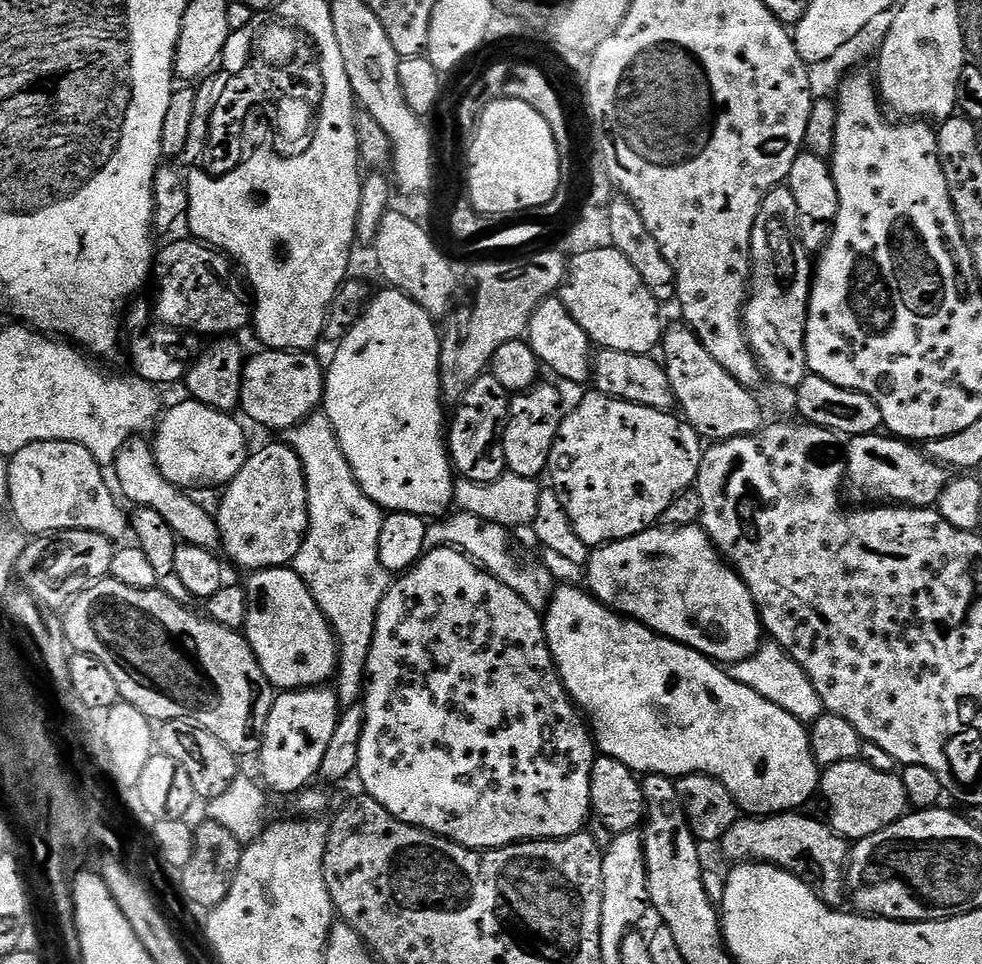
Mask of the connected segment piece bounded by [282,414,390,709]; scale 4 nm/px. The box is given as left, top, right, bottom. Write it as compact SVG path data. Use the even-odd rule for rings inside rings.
M323 414L307 416L298 426L283 433L282 440L294 450L294 454L298 454L302 462L308 495L308 533L304 535L294 567L302 582L306 582L314 602L318 602L324 617L332 623L332 632L336 635L336 644L340 648L340 660L336 663L334 677L334 691L340 700L341 709L346 709L361 703L366 687L368 655L376 629L378 606L388 593L390 583L390 573L385 570L378 558L378 537L381 533L384 512L361 490L360 483L350 470L350 462L346 462L346 454L342 454L342 446L338 442L336 431L328 416Z

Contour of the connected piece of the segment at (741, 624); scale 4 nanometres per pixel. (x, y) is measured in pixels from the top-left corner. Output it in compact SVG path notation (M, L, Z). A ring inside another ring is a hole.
M653 526L637 536L616 540L593 551L586 564L586 588L595 599L620 615L645 624L653 632L693 648L710 660L731 666L750 658L762 643L760 611L736 569L716 551L703 527Z

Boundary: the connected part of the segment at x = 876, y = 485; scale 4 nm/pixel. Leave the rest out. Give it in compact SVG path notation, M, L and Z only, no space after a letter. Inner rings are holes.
M873 434L871 436L853 436L846 444L846 475L843 491L856 506L884 506L895 502L909 508L930 508L939 505L942 490L950 479L949 469L928 457L927 451L920 452L915 443L899 439L891 434Z

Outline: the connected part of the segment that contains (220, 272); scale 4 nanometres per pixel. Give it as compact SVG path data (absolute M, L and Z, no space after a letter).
M195 238L187 239L176 240L155 253L155 319L161 325L199 334L204 338L217 334L228 338L240 334L236 332L242 331L247 324L249 327L254 320L254 300L241 273L227 255Z

